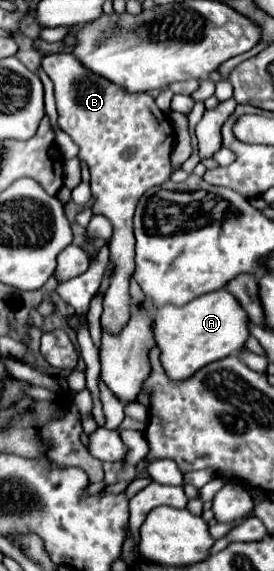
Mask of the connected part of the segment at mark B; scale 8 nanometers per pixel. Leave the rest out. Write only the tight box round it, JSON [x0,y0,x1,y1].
[42,53,172,333]

